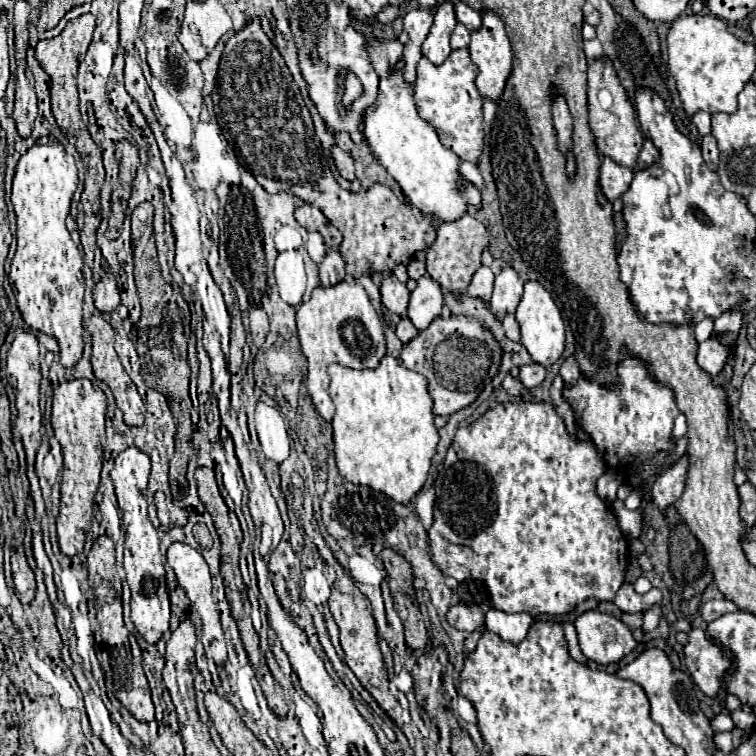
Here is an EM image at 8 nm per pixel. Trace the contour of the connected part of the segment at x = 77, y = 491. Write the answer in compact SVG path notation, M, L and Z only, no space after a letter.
M70 380L54 388L52 428L64 456L60 516L56 520L56 528L60 550L66 556L76 556L82 552L86 526L92 520L92 504L98 492L102 470L102 452L104 452L102 448L106 446L104 420L106 420L106 396L100 388L94 388L90 380Z

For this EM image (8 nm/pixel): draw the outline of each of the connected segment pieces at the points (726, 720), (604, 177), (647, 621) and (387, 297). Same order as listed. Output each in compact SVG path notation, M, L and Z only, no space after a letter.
M716 714L712 720L710 720L710 726L712 726L712 730L718 734L718 732L728 732L728 730L732 730L734 728L734 722L732 722L732 718L730 718L730 714Z
M604 156L602 158L602 168L600 168L600 188L604 192L604 196L614 202L616 198L620 198L630 182L632 182L632 168L626 168L626 166L620 166L616 164L612 158Z
M654 604L646 614L644 614L644 630L654 630L658 626L662 618L662 610L660 610L660 604Z
M388 274L380 284L380 294L382 294L382 304L386 304L390 312L398 316L406 316L408 298L410 298L406 284L402 284L394 274Z

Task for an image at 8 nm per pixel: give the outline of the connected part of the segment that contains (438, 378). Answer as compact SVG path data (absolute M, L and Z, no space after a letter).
M450 316L436 318L426 330L418 332L412 342L404 344L398 358L404 368L422 374L428 380L428 392L434 402L432 412L448 418L476 400L478 392L496 376L500 356L500 344L474 318Z

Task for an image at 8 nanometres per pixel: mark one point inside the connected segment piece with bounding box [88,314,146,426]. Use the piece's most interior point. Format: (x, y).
(105, 363)

